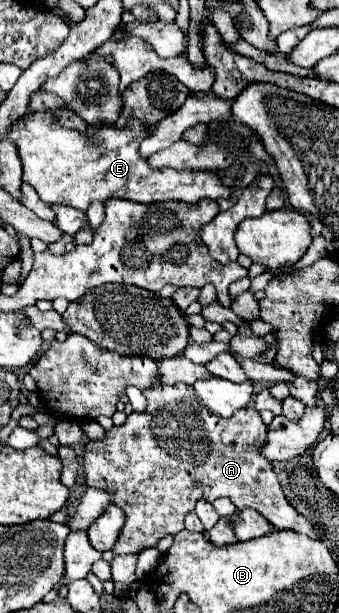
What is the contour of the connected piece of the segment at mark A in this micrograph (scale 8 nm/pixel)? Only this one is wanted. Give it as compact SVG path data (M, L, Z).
M160 384L156 388L144 390L144 396L148 400L148 410L144 414L132 412L122 426L114 426L106 432L104 442L88 442L84 454L86 484L92 488L112 490L112 502L126 512L126 524L112 548L114 554L136 554L142 548L156 546L164 536L184 530L184 518L194 510L200 496L206 496L208 500L226 496L236 504L236 508L254 508L278 530L294 530L314 540L320 538L320 532L312 526L312 522L306 516L298 514L286 500L272 464L258 454L260 444L264 444L266 440L268 428L264 426L256 410L242 408L238 412L238 418L214 416L204 410L204 406L196 400L192 386L186 384Z

